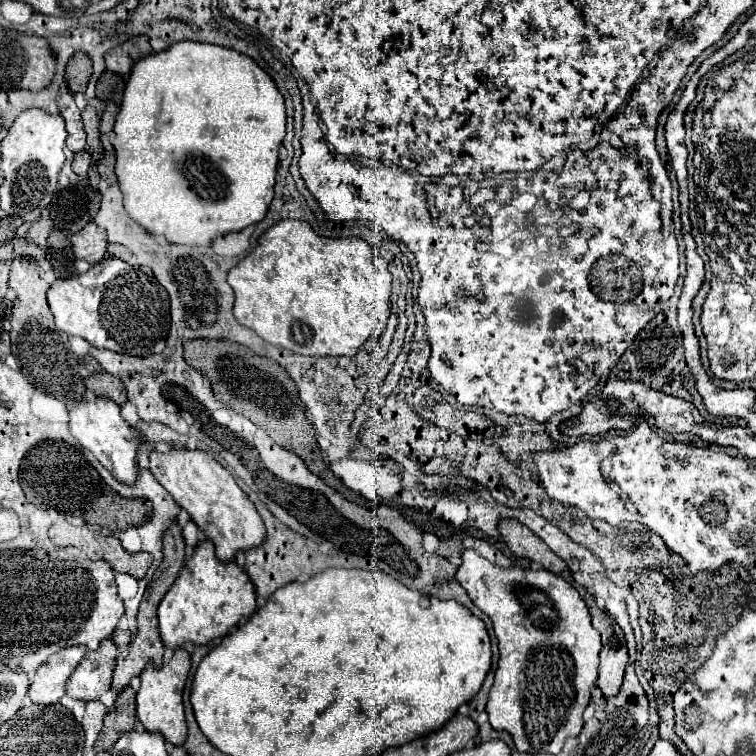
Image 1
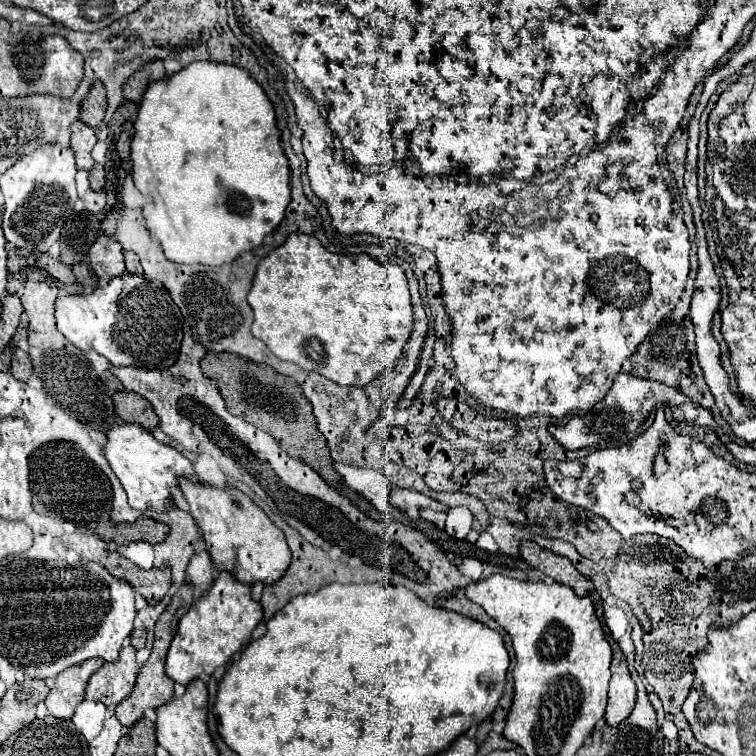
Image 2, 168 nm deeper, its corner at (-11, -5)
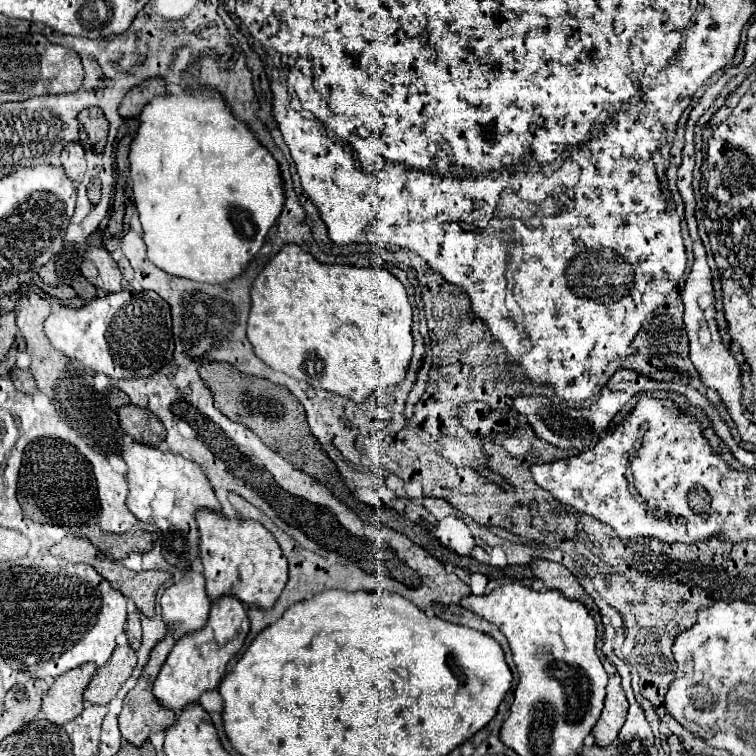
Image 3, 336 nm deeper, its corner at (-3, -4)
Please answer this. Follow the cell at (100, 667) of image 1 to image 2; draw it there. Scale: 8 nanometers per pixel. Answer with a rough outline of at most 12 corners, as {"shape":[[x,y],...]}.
{"shape":[[134,647],[104,663],[86,699],[118,705],[132,693],[140,665]]}

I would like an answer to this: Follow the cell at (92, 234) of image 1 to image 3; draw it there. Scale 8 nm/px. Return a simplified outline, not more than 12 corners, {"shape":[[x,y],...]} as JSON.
{"shape":[[90,246],[80,268],[102,292],[122,290],[120,268],[106,248]]}

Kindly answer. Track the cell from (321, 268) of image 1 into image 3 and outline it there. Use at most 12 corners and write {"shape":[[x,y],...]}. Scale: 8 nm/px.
{"shape":[[286,244],[250,290],[270,368],[362,402],[402,382],[412,306],[382,268]]}

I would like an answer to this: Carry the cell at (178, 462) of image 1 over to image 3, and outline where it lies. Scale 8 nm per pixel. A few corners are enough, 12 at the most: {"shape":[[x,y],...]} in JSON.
{"shape":[[196,512],[210,600],[272,608],[288,580],[260,522]]}

